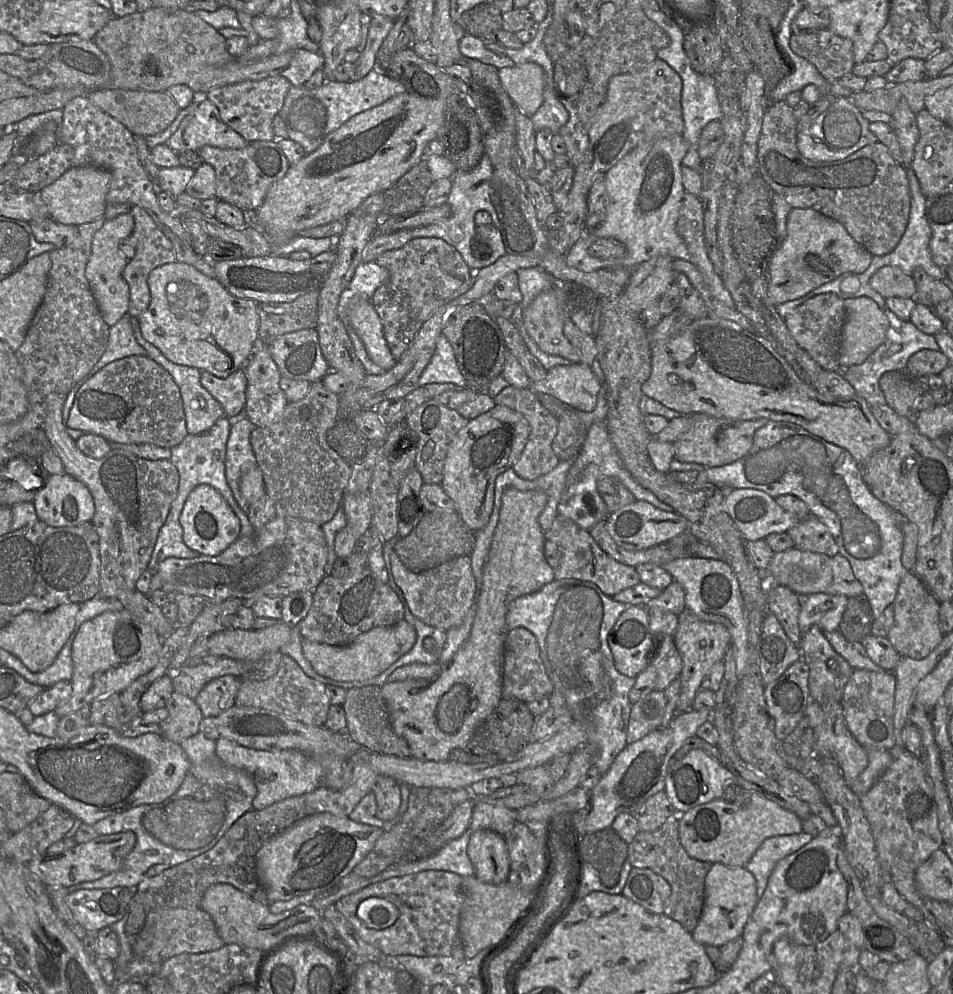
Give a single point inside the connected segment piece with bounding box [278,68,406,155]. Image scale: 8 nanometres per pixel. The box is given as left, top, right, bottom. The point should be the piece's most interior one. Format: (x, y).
(310, 115)

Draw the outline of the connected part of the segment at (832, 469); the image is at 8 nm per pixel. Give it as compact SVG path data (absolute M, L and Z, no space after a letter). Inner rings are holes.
M768 421L762 428L758 429L755 432L752 446L743 457L730 464L717 467L707 467L707 469L702 474L702 478L724 490L733 490L742 488L757 489L767 493L773 498L788 494L800 498L808 506L810 510L810 515L815 516L823 524L827 526L836 544L838 545L839 554L849 561L855 578L861 583L863 587L863 596L867 599L867 601L871 606L874 620L878 618L888 606L893 604L897 594L900 580L903 577L903 575L907 572L901 562L902 547L903 547L902 524L903 521L907 520L905 520L904 517L899 512L893 510L892 508L890 508L889 506L878 500L872 494L872 492L870 491L869 487L867 486L867 484L863 479L861 466L855 461L855 459L847 450L833 443L828 442L821 437L814 435L813 433L807 431L800 425L795 424L793 422Z

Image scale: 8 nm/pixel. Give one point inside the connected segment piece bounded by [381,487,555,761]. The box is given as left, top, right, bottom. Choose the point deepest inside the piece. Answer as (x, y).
(434, 716)

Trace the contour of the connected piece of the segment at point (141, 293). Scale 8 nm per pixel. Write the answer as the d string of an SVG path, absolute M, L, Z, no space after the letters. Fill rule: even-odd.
M132 206L129 211L134 217L134 229L131 234L135 239L135 256L127 262L123 271L123 278L128 283L130 300L128 314L130 317L138 318L149 306L151 296L147 283L149 273L164 264L176 261L175 250L172 242L157 227L151 216L140 206Z

